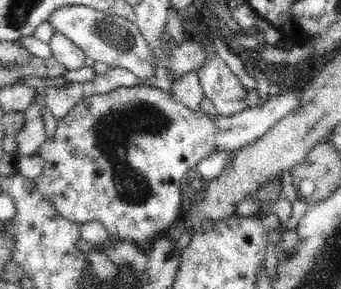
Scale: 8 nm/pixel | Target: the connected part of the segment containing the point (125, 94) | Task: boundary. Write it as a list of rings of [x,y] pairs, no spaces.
[[[299,78],[283,93],[279,92],[270,96],[266,102],[243,108],[243,111],[229,117],[209,117],[201,110],[191,111],[175,101],[171,92],[163,92],[160,88],[148,85],[117,87],[103,95],[83,97],[57,122],[55,138],[47,139],[37,151],[45,160],[43,173],[35,179],[37,187],[65,219],[78,224],[100,221],[114,236],[133,241],[139,246],[147,246],[160,233],[167,232],[170,225],[180,217],[181,179],[192,175],[193,167],[196,165],[197,168],[198,163],[213,150],[230,154],[258,141],[285,115],[299,109],[303,85],[305,79]]]

